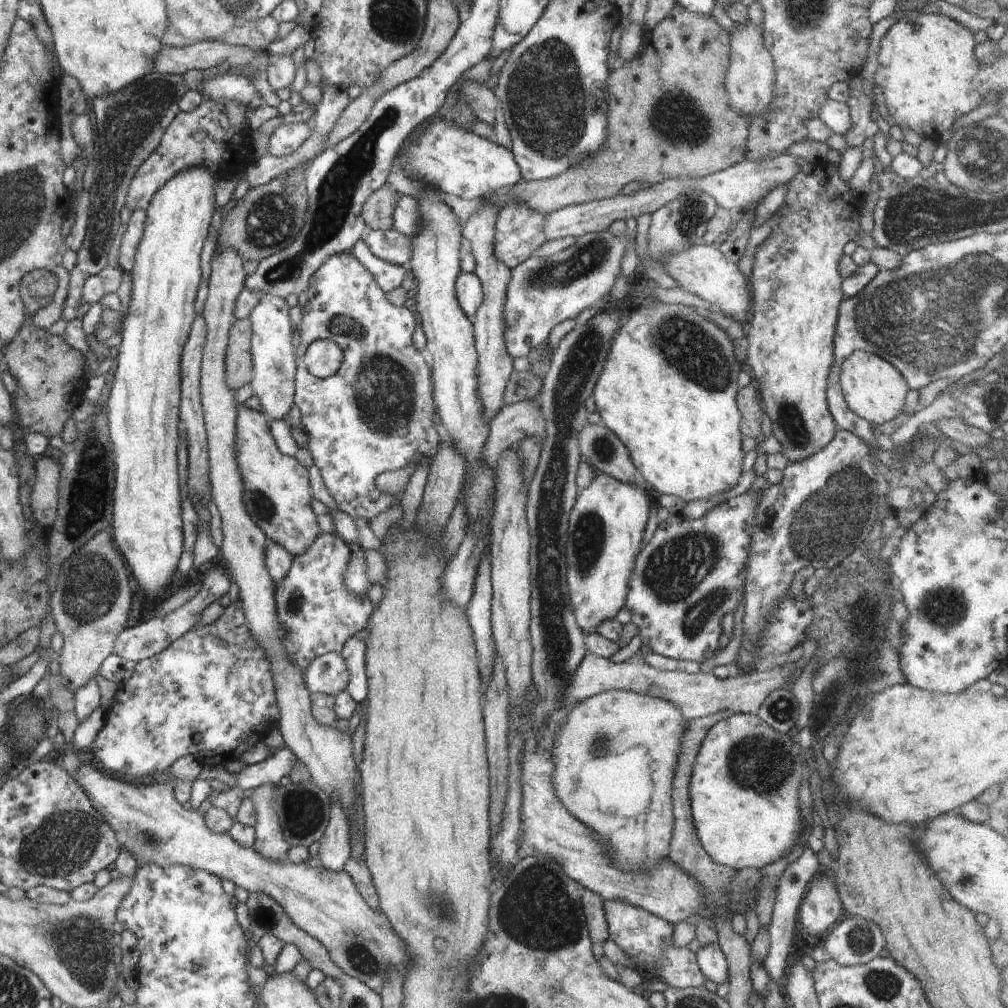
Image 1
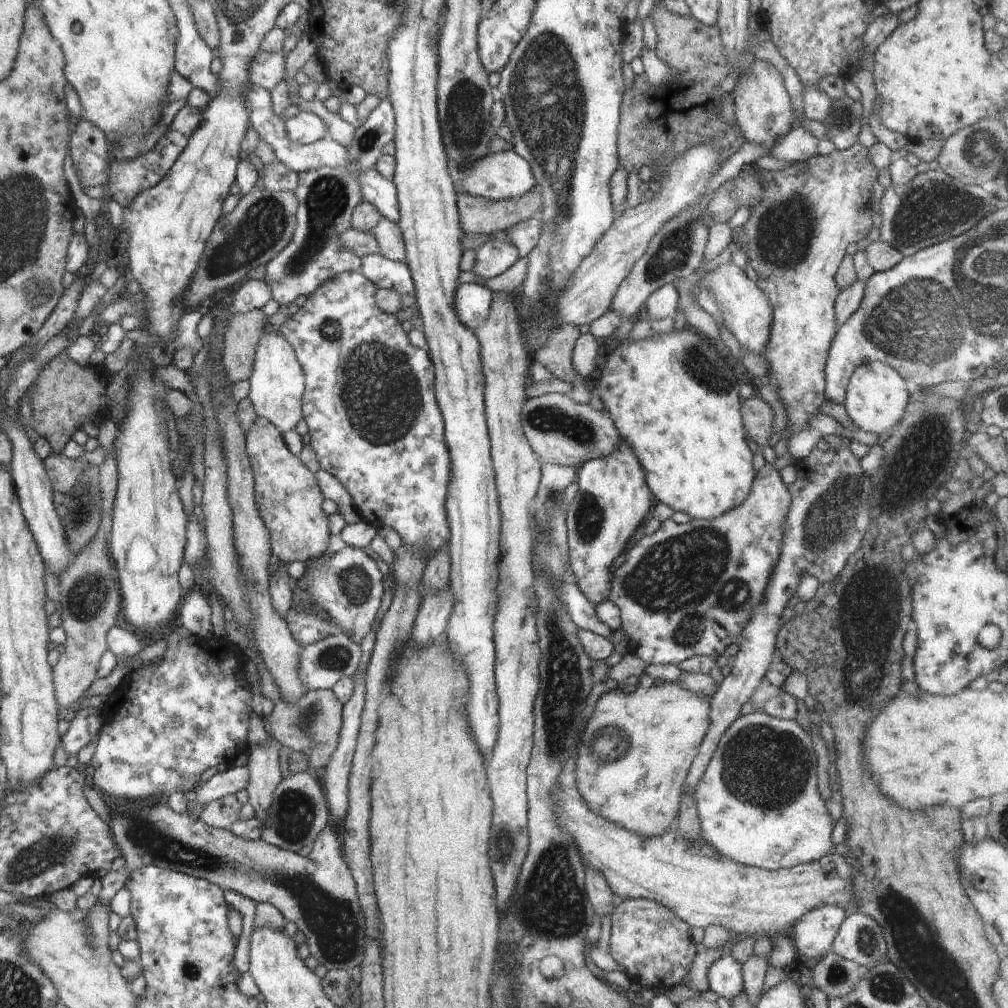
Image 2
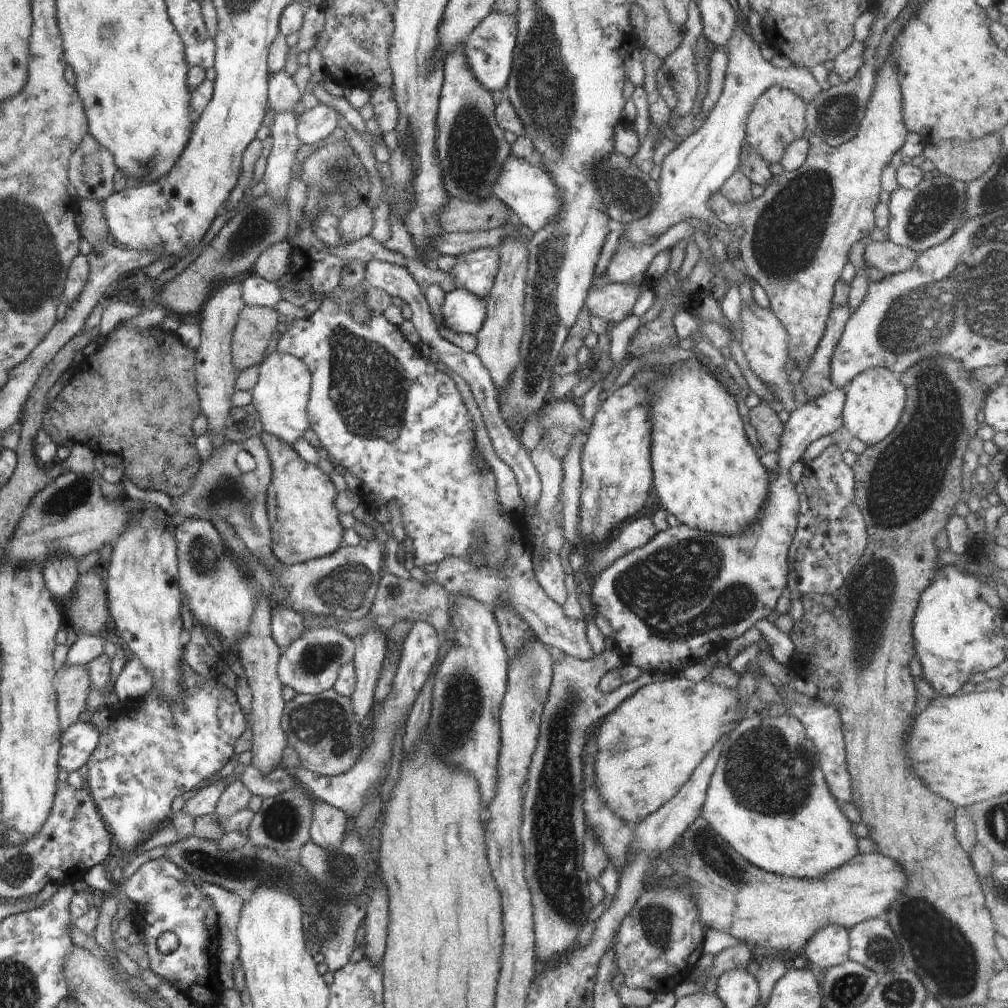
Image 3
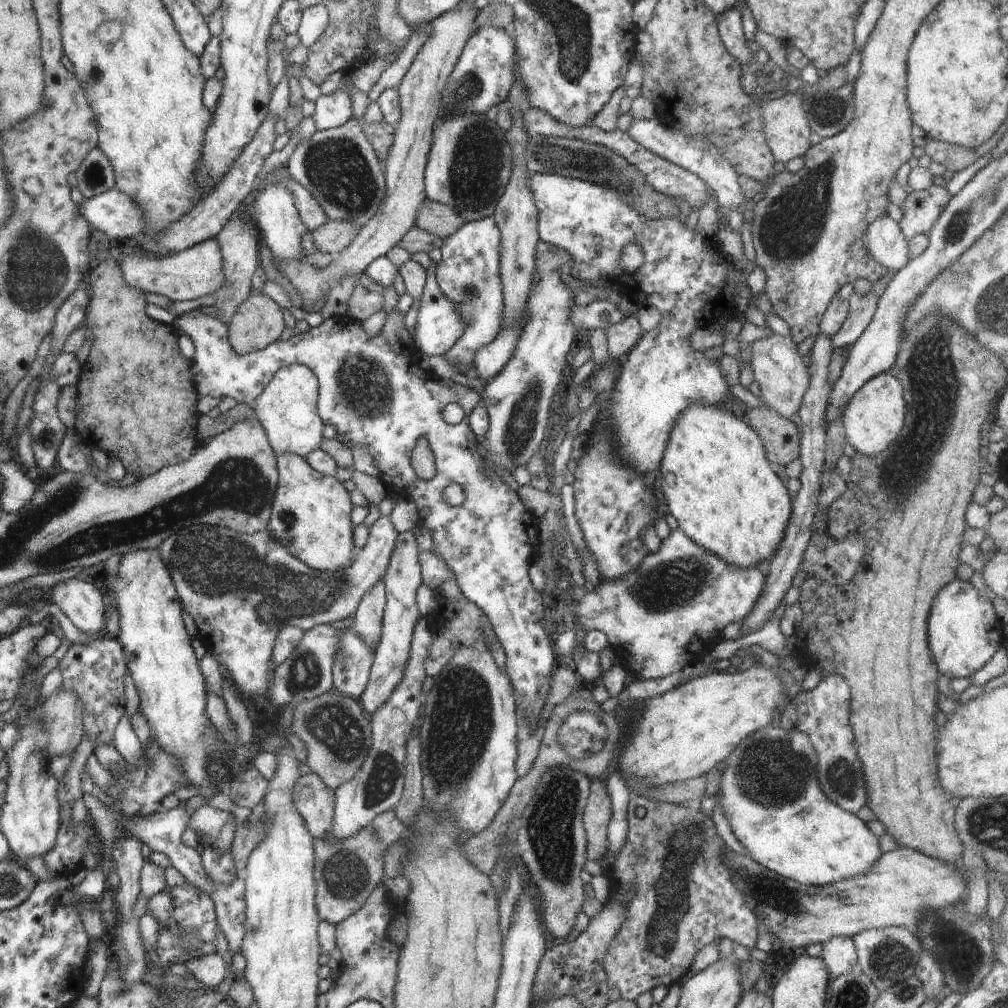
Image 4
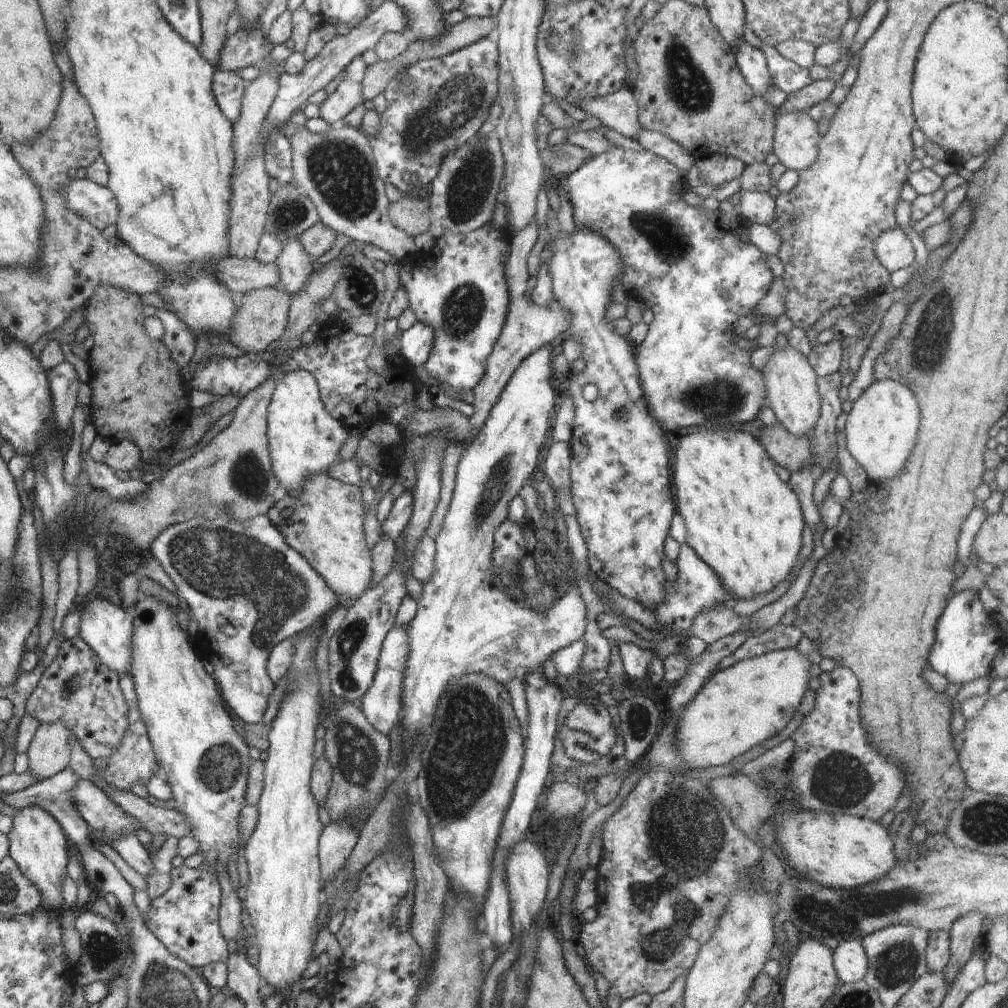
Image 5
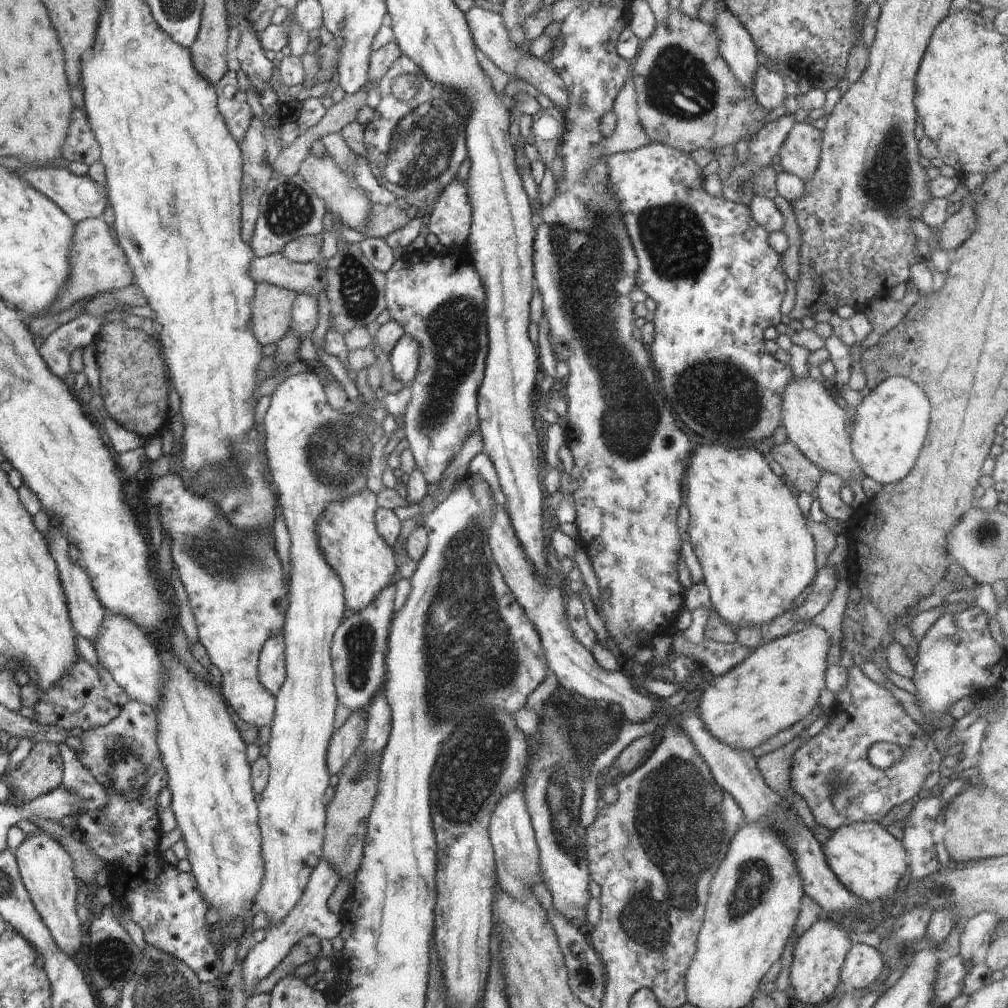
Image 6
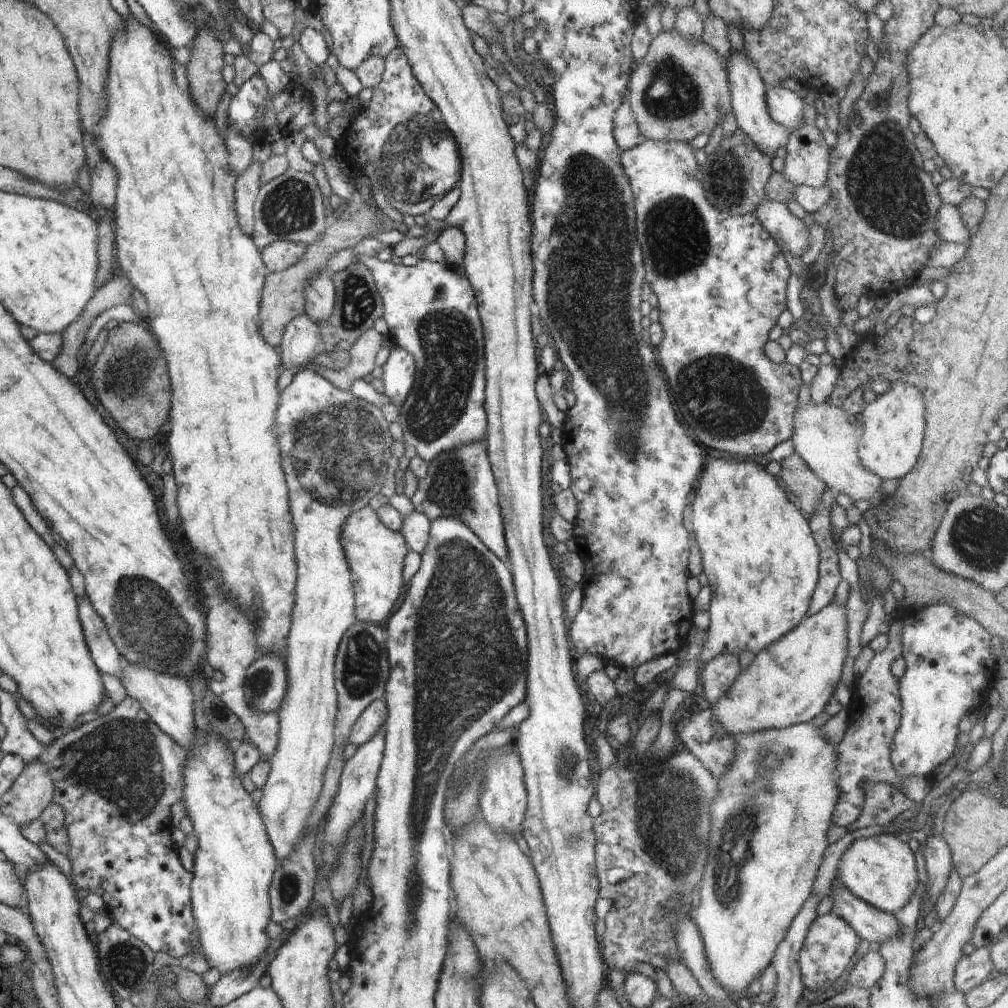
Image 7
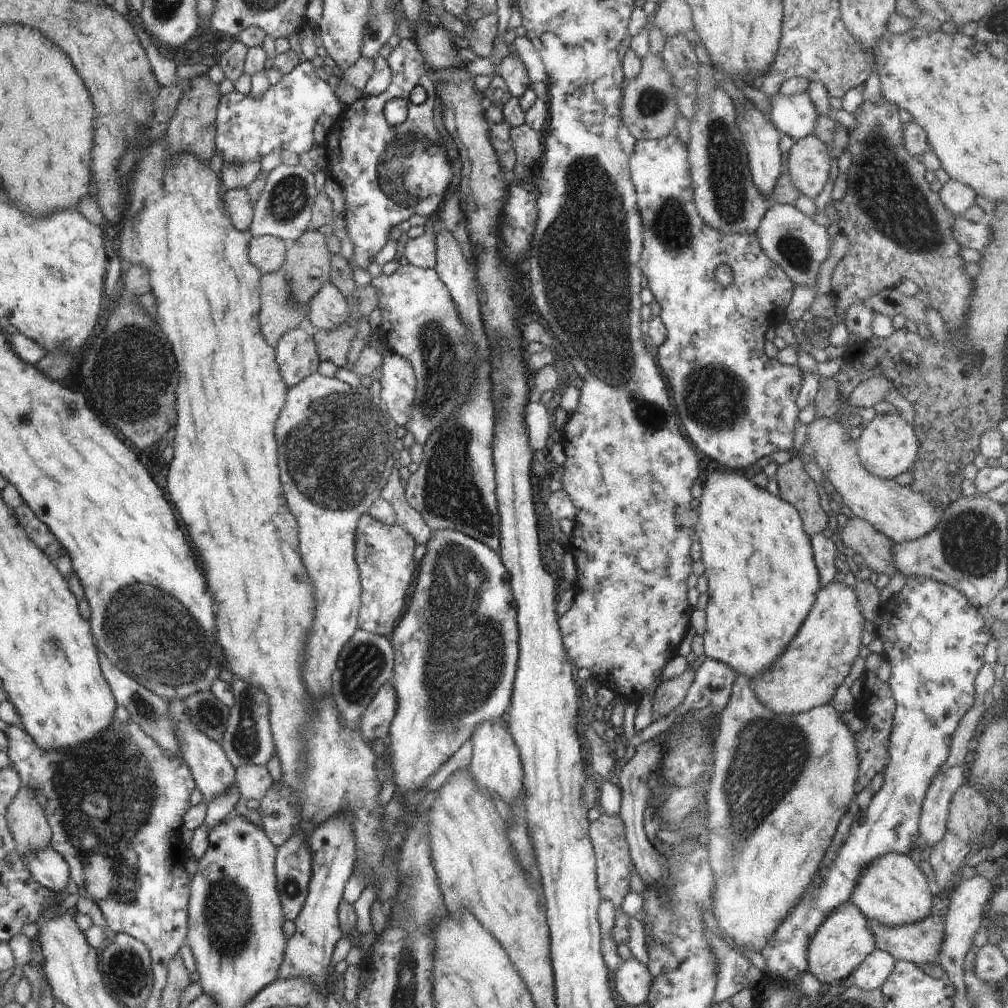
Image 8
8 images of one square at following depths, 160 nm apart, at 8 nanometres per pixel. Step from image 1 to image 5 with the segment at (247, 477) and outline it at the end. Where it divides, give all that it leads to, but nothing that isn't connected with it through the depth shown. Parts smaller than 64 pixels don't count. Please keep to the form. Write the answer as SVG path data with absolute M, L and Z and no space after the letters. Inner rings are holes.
M312 474L304 480L298 496L287 494L267 513L284 541L316 570L338 596L338 606L352 607L368 591L372 580L372 550L364 532L366 516L361 485L348 485L327 474Z

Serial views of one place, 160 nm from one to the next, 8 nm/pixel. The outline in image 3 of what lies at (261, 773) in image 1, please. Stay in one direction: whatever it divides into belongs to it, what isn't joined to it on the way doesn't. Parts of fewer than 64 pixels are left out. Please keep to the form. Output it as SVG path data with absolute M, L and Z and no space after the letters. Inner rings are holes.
M212 779L210 783L204 784L202 790L195 791L195 793L187 796L182 812L193 819L214 815L220 796L226 788L227 785L224 784L224 779Z

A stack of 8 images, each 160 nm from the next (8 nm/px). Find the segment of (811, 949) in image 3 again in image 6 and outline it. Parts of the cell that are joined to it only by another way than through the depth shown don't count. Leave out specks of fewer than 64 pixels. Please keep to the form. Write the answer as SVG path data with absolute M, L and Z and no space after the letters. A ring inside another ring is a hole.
M854 944L848 950L841 972L841 982L849 989L868 991L883 971L882 956L866 944Z

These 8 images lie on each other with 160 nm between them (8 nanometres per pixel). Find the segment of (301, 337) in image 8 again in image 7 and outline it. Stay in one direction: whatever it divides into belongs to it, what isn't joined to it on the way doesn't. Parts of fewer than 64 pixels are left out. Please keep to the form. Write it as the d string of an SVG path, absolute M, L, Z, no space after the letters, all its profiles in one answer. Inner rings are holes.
M305 312L290 319L278 348L283 370L312 362L324 350L319 324L312 321Z

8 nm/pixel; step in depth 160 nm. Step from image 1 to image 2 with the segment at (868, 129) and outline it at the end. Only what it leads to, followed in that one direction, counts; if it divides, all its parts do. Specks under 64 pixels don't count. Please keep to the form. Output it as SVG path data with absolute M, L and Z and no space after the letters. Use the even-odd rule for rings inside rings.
M848 94L833 100L831 113L822 124L828 128L827 138L836 149L848 150L859 142L862 112L861 100L856 102Z

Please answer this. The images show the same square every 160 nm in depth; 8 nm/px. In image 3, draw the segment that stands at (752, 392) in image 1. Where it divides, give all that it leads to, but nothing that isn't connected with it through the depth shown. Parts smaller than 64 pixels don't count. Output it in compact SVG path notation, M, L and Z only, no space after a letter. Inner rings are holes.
M762 402L750 409L749 416L760 447L765 453L778 452L785 425L778 418L778 408Z

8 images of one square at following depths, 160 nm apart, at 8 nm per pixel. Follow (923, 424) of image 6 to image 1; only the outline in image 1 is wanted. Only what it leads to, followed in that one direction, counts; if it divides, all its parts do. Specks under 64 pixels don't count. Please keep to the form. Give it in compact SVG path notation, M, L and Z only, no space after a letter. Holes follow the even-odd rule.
M861 350L852 352L841 362L839 381L850 410L870 424L877 425L892 421L902 414L904 400L910 389L906 379L887 360Z

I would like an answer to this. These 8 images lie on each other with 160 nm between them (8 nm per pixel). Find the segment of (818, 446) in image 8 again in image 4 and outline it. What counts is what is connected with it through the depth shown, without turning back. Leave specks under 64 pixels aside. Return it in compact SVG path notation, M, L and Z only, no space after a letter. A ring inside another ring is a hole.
M776 333L770 334L766 338L753 342L750 352L746 355L752 364L754 379L762 391L761 400L782 418L796 422L804 394L810 386L810 374L808 374L808 367L805 366L794 340L790 335L784 337Z

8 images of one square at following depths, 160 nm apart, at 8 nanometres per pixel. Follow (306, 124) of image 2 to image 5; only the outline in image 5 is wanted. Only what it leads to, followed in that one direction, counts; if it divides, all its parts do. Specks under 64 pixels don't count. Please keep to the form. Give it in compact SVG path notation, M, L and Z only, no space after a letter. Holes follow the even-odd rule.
M355 58L346 66L338 78L335 87L329 90L328 98L320 105L320 118L332 126L358 106L363 104L362 82L364 81L367 65L364 58Z

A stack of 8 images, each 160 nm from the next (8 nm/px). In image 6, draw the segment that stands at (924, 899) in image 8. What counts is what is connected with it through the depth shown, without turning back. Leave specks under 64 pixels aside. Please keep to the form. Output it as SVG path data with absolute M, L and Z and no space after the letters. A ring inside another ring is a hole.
M856 822L836 829L830 840L822 845L822 851L842 886L868 903L897 894L898 882L909 865L903 842L893 838L880 823L874 822Z

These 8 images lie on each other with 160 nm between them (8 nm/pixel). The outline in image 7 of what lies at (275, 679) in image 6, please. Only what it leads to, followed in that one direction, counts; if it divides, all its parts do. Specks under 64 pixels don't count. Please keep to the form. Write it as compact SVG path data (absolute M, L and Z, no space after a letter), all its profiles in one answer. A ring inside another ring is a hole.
M276 652L262 653L247 669L244 694L251 710L276 711L288 691L285 660Z

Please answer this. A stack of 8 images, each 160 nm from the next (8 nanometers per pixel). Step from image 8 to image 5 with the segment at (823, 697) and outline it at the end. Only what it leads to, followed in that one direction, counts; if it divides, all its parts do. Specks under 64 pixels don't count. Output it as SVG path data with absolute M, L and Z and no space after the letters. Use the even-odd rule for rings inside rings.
M797 646L776 650L744 661L738 661L730 668L719 668L712 674L700 692L680 710L676 716L676 748L678 754L694 769L722 766L742 756L754 746L778 734L794 718L801 700L808 690L809 669L813 664L810 657L800 652Z

